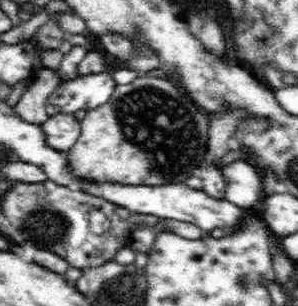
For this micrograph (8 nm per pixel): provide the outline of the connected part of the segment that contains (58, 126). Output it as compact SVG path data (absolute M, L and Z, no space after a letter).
M58 113L43 122L44 130L48 145L65 153L77 143L77 139L81 134L81 125L74 114Z

